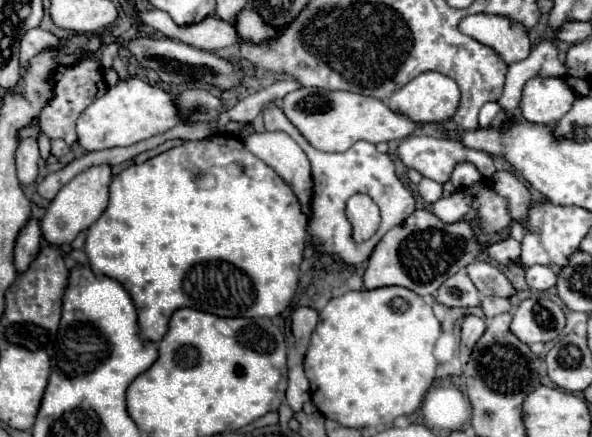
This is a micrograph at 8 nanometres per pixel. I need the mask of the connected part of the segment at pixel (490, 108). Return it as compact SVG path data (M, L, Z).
M496 102L484 104L482 110L480 110L480 128L488 128L490 122L494 120L494 116L498 114L498 110L500 110L500 106Z

